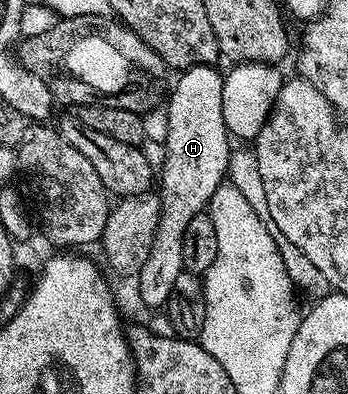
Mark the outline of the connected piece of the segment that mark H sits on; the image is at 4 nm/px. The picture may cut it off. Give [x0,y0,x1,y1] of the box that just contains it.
[136,65,232,307]

